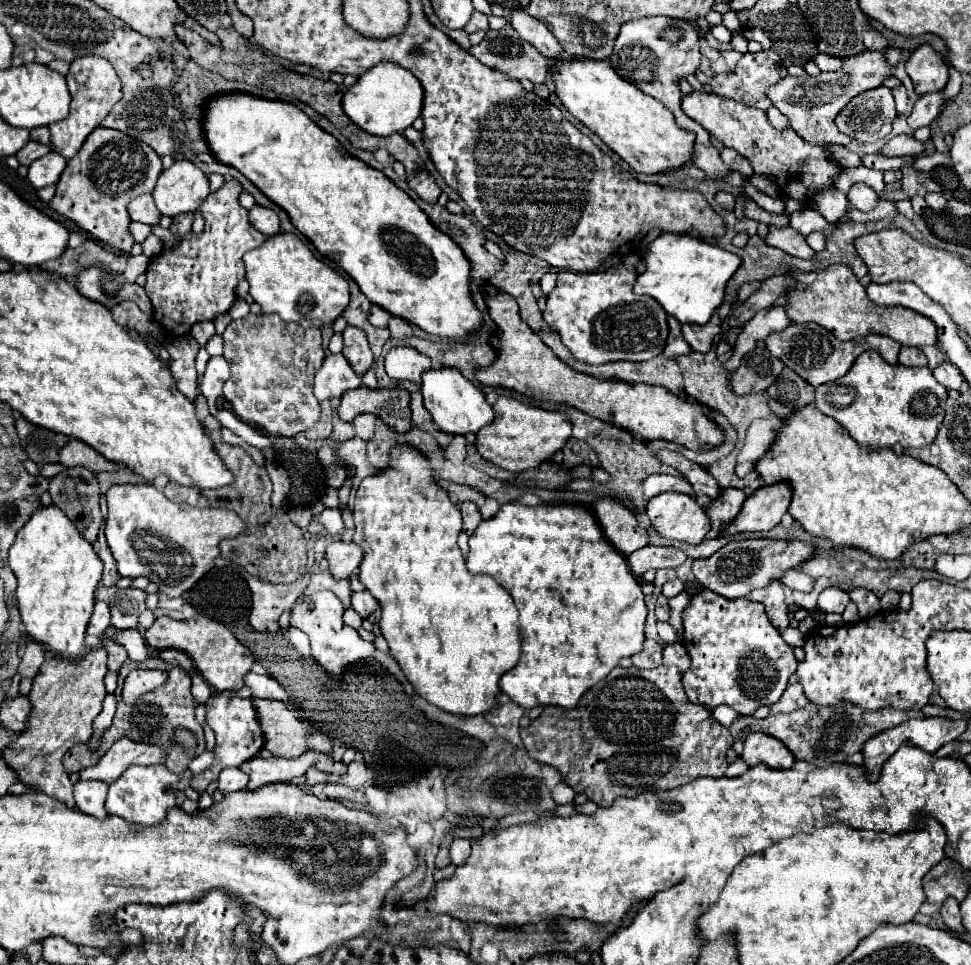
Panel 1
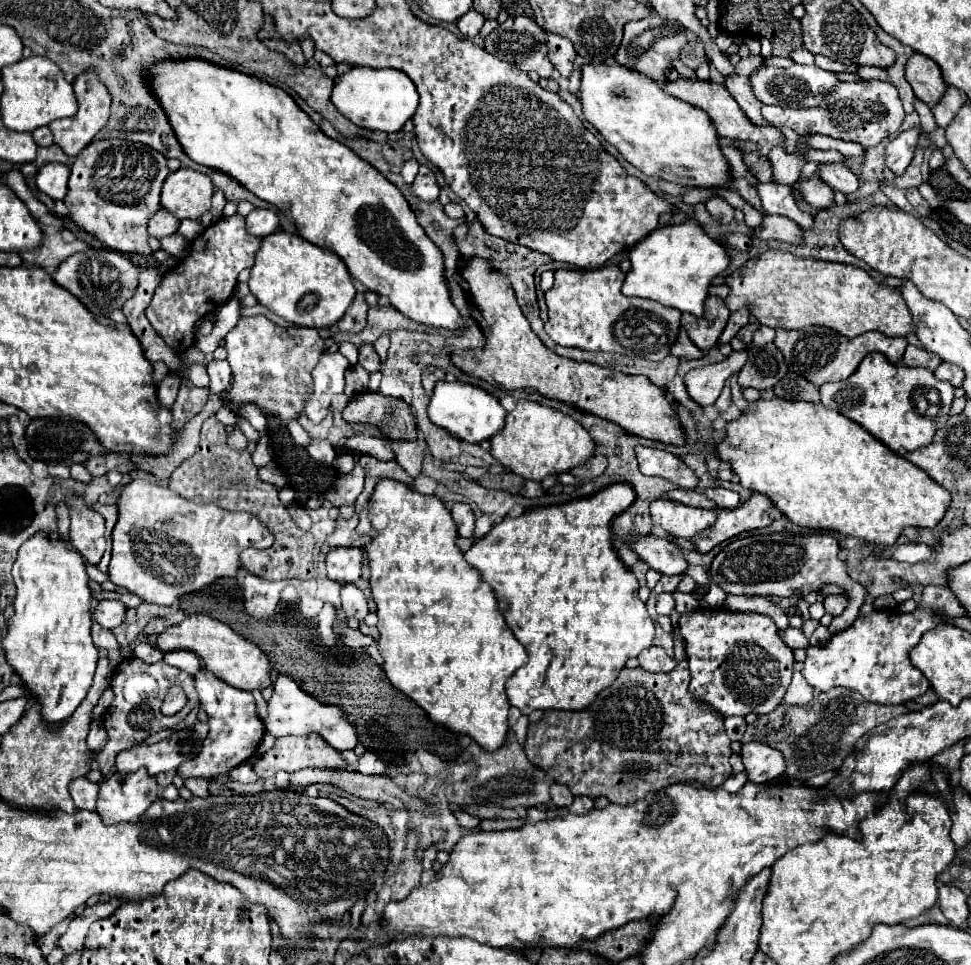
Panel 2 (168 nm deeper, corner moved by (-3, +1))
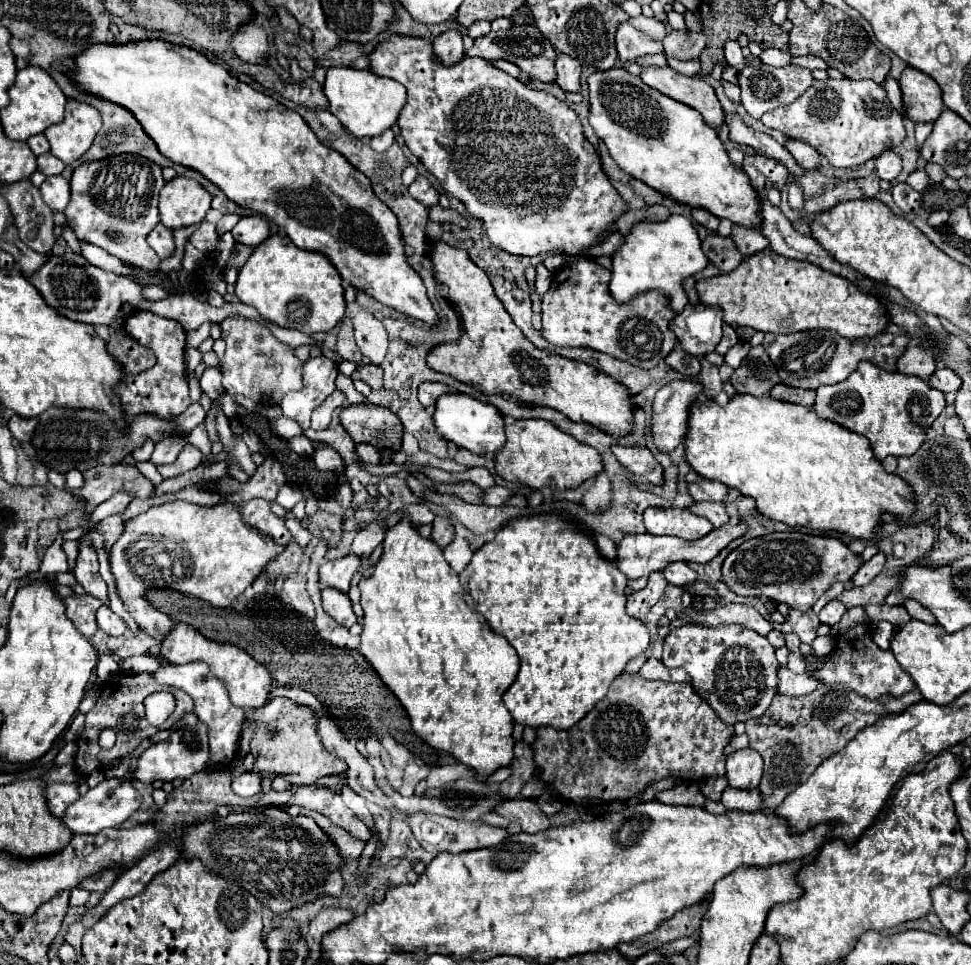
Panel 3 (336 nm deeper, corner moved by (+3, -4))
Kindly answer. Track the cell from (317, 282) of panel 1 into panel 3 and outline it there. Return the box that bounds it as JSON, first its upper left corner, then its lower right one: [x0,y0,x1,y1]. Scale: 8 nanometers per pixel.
[236,235,346,335]

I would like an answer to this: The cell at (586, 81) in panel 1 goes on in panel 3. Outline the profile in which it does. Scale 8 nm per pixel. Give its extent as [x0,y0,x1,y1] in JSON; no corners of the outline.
[588,67,760,229]

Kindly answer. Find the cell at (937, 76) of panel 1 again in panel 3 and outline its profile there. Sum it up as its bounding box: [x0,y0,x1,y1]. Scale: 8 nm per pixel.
[898,67,944,123]

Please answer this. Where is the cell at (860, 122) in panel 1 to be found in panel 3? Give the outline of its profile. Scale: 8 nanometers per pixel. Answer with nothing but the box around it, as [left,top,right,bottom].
[762,79,906,169]

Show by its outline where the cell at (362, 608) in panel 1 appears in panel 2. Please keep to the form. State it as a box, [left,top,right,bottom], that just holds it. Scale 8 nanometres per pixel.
[342,584,368,620]

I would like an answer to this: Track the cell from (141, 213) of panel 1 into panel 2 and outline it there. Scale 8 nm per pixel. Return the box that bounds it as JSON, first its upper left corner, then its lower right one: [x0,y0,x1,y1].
[148,208,180,238]

